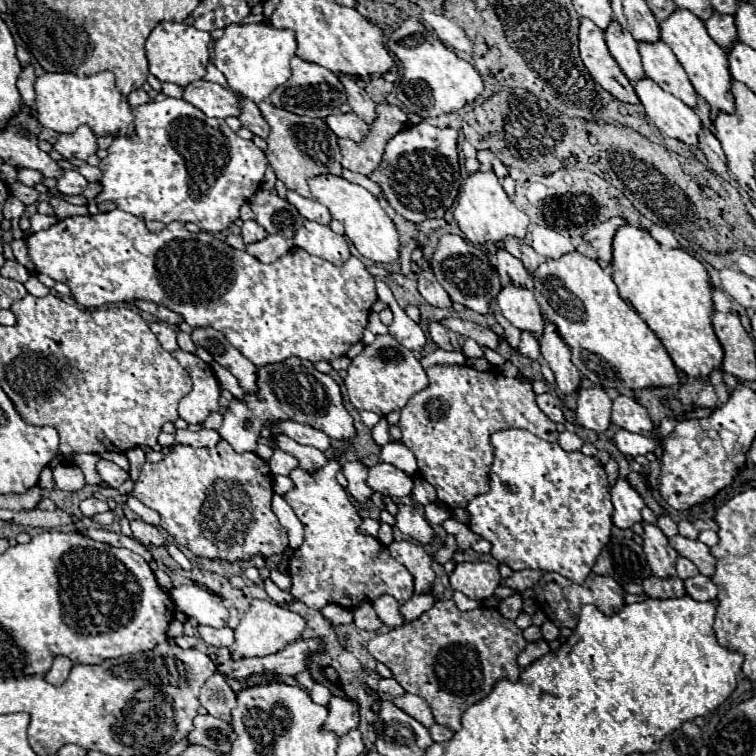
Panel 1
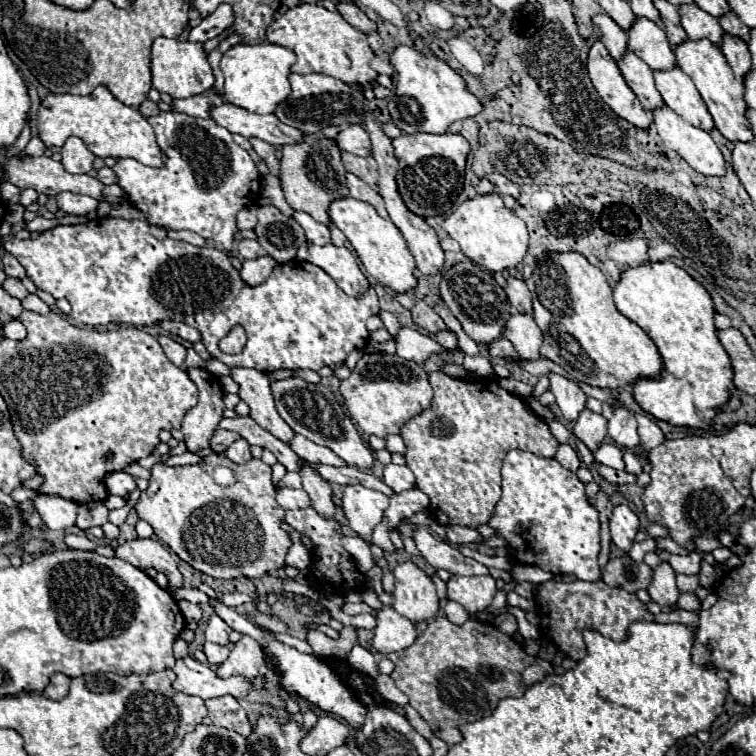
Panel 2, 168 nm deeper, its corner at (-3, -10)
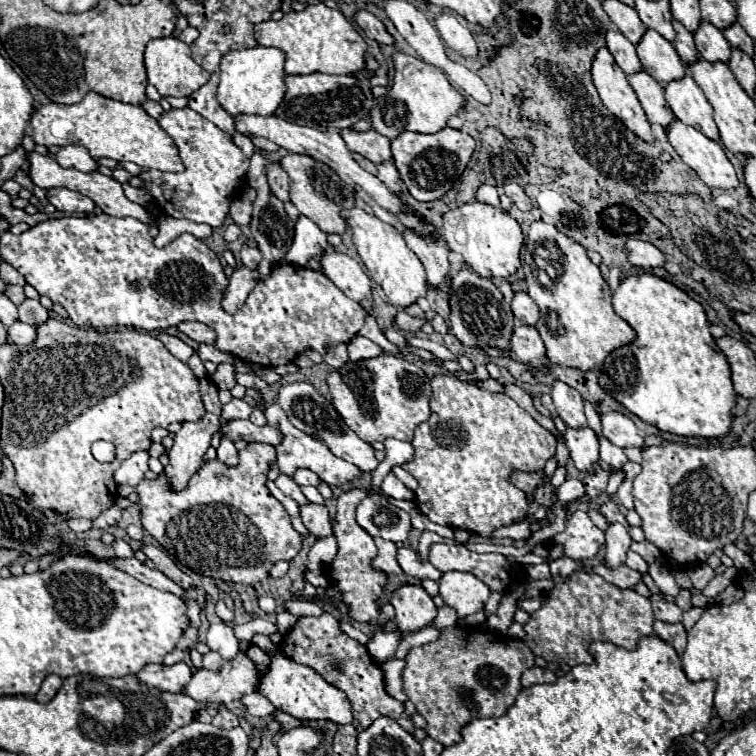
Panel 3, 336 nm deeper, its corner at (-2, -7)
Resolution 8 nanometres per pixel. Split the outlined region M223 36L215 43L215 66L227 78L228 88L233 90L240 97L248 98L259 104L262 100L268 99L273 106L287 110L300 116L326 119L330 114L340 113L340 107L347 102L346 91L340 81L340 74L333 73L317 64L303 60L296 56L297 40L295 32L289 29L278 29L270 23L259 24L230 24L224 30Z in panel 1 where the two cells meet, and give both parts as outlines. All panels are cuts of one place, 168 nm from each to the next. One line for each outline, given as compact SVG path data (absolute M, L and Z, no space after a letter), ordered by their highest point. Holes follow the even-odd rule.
M235 23L227 26L224 32L215 43L214 65L225 75L228 88L233 92L259 104L268 99L275 88L289 80L290 61L298 48L293 30L278 29L270 23Z
M296 55L291 58L290 67L291 77L289 80L275 88L268 96L268 101L271 101L273 106L311 118L326 119L330 114L340 113L339 106L347 102L346 91L340 81L340 74L333 73Z

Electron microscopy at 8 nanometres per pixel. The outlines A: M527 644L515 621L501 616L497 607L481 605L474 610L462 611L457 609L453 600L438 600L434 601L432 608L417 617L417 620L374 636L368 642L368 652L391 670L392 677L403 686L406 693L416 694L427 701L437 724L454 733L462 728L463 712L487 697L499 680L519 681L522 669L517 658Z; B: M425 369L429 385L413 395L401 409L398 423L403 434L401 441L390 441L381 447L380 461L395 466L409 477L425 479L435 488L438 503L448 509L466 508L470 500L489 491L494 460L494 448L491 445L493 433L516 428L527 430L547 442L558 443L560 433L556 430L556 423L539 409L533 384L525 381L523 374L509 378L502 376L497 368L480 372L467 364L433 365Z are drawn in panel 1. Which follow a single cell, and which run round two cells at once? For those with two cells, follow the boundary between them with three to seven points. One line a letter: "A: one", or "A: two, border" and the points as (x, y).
A: one
B: two, border (402, 441), (415, 458), (418, 475)

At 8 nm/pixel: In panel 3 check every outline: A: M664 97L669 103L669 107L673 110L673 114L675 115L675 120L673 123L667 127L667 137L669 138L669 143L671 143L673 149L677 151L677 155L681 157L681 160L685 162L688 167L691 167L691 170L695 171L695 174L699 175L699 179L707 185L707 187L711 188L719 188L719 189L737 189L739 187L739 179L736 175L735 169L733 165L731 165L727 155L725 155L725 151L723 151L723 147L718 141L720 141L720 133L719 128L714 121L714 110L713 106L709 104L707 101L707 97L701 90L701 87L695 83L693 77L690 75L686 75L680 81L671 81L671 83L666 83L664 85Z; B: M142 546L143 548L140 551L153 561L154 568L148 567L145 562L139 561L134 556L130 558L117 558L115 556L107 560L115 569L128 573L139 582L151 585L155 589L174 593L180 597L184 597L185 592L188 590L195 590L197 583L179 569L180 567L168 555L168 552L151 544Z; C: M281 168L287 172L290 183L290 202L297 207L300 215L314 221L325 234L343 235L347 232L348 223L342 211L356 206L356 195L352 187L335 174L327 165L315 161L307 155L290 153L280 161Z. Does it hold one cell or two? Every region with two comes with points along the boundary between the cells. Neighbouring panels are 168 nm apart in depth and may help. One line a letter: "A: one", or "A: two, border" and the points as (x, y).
A: two, border (675, 118), (697, 128), (716, 142)
B: two, border (154, 568), (156, 567), (185, 591)
C: one

